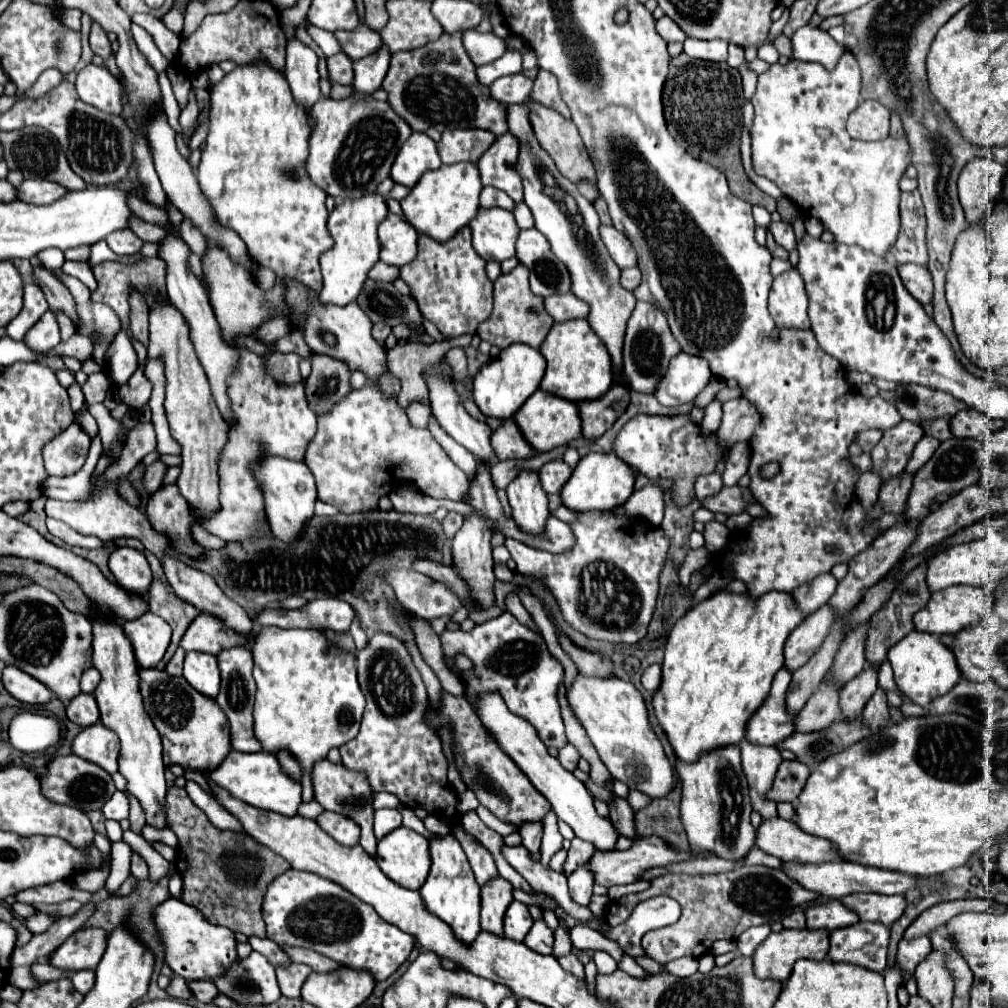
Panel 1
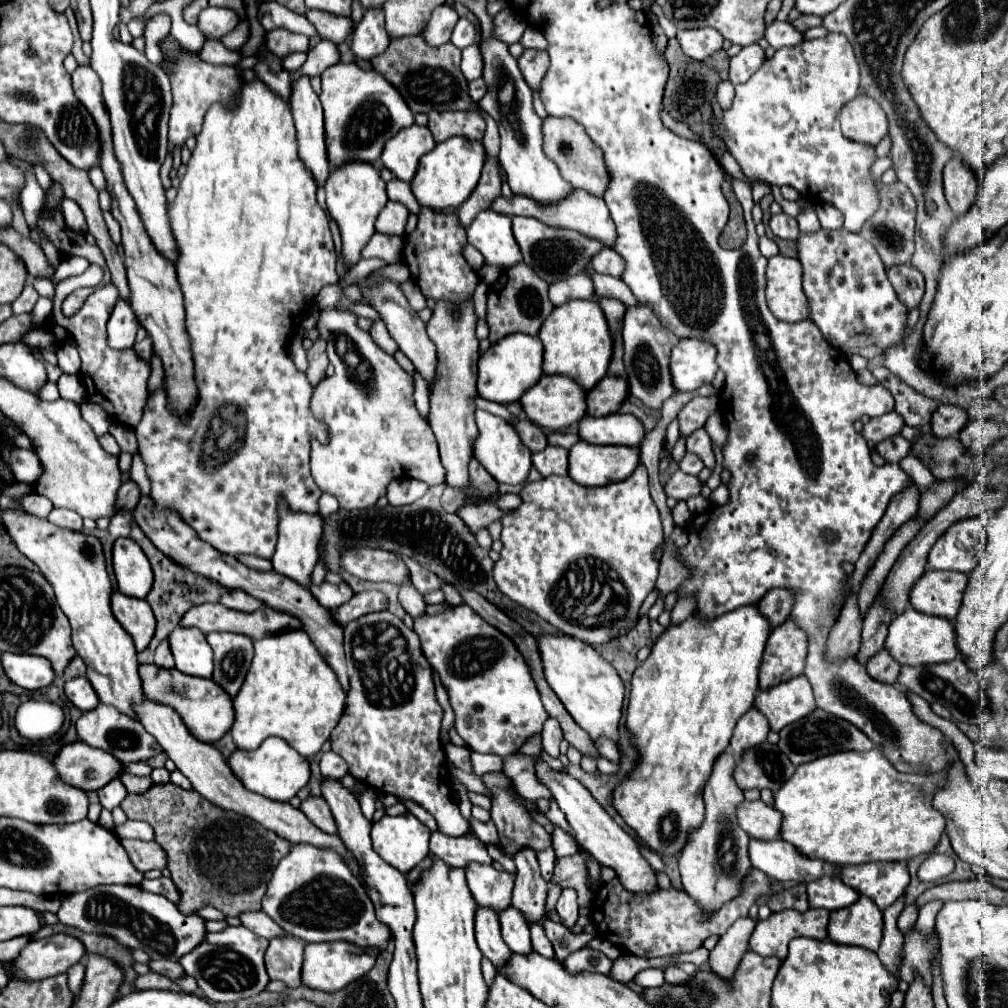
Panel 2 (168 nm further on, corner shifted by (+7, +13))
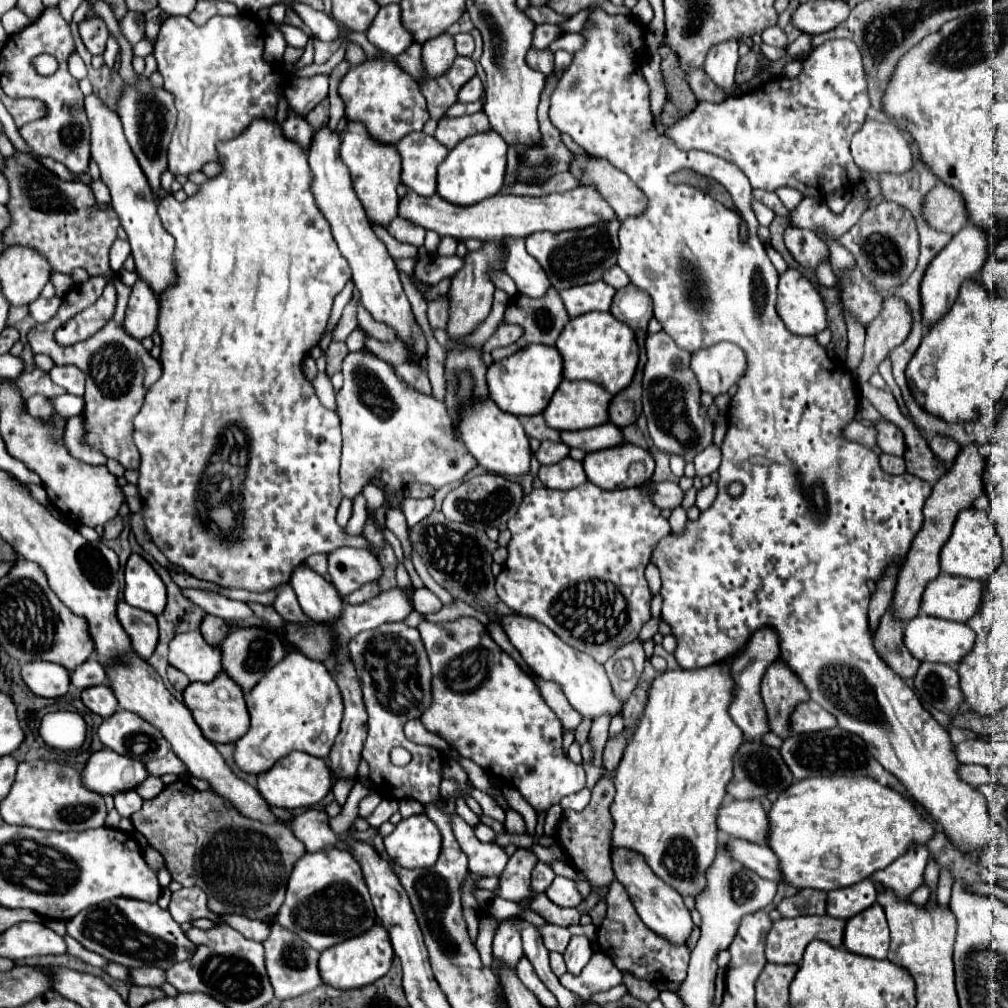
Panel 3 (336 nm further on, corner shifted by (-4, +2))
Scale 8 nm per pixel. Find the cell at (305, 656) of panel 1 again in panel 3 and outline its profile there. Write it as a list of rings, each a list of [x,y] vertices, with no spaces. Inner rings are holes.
[[[288,653],[282,663],[274,665],[246,695],[246,705],[250,711],[250,729],[246,735],[242,735],[234,743],[234,763],[238,765],[240,771],[250,773],[250,775],[260,775],[266,773],[278,759],[286,757],[292,751],[304,751],[314,757],[326,759],[334,739],[340,731],[340,721],[342,721],[342,695],[338,691],[336,681],[332,675],[328,675],[328,669],[320,661],[312,661],[302,653]]]

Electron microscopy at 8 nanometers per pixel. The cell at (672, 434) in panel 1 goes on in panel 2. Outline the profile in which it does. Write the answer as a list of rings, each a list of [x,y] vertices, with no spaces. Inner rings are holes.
[[[609,414],[603,418],[583,416],[579,422],[579,436],[591,444],[639,446],[645,438],[645,426],[633,414]]]

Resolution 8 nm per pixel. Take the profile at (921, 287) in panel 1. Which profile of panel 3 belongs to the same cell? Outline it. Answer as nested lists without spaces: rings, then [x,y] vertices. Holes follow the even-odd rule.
[[[888,297],[884,299],[884,309],[870,327],[866,327],[866,341],[864,341],[864,355],[854,371],[856,381],[862,385],[866,383],[876,371],[882,359],[888,357],[890,349],[900,345],[910,333],[910,311],[902,299]]]

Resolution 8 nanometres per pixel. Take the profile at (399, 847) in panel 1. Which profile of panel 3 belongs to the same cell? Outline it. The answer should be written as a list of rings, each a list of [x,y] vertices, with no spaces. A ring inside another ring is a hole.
[[[422,813],[402,819],[384,839],[386,851],[398,867],[432,867],[440,855],[442,835],[438,827]]]

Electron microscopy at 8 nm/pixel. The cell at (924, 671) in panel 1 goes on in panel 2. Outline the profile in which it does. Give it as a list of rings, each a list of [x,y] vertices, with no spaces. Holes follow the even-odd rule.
[[[907,608],[903,614],[895,616],[889,624],[889,634],[885,640],[887,652],[901,664],[901,666],[927,666],[927,664],[941,664],[951,662],[957,656],[955,646],[955,630],[949,620],[939,616],[927,616]]]

